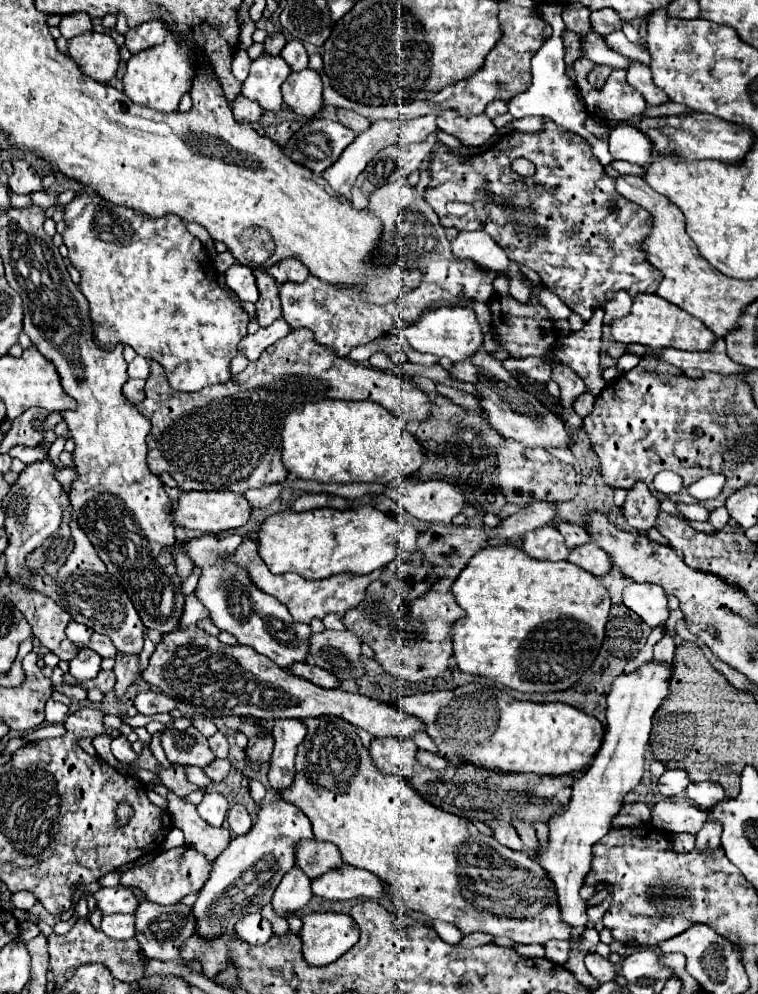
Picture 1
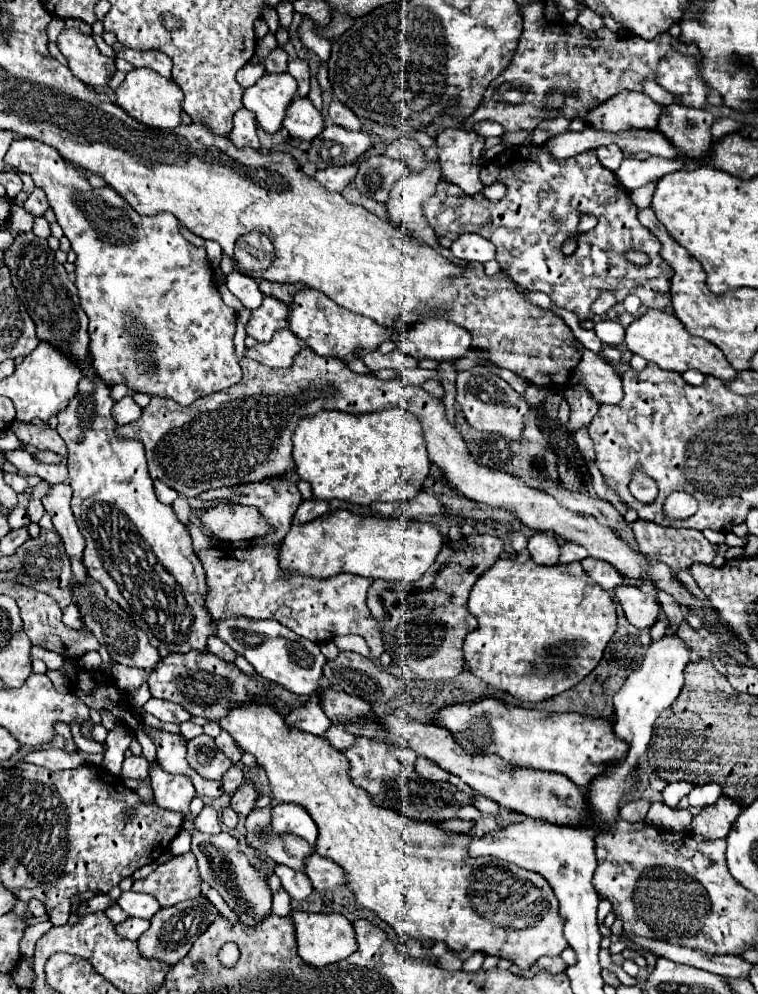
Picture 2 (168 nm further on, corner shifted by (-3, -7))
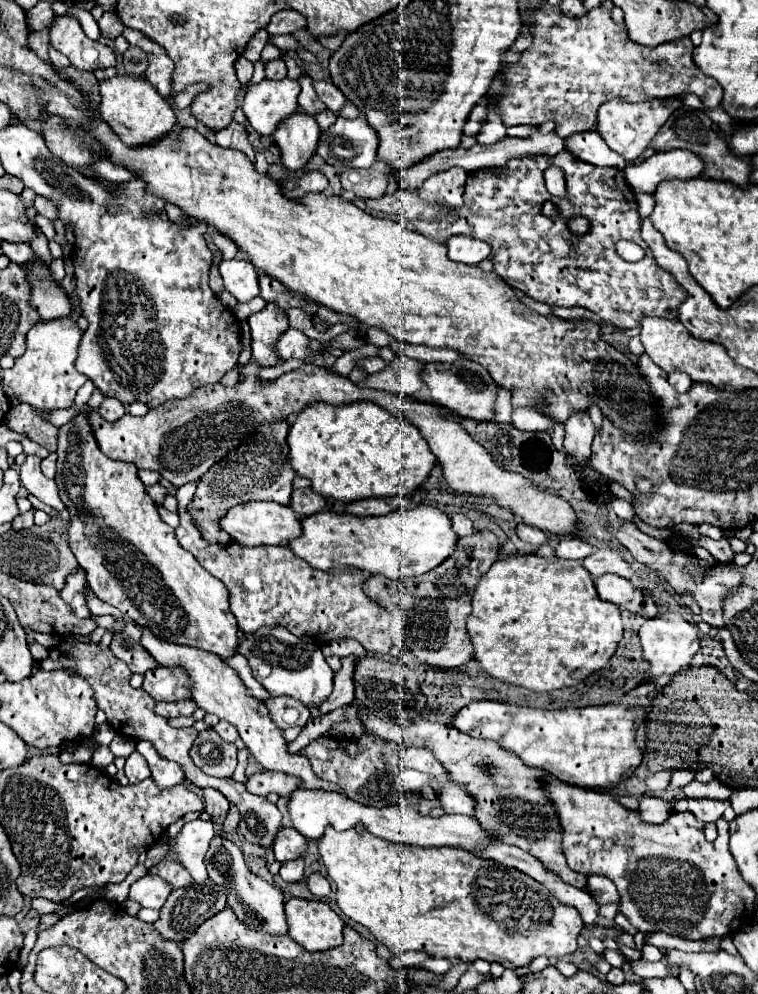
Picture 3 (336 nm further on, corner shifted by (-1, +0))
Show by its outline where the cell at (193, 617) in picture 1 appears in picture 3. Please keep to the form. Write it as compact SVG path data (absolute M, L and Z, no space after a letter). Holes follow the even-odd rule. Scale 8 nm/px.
M188 482L176 488L180 516L176 540L184 550L192 552L204 570L224 582L224 586L230 590L230 610L244 634L254 634L262 626L284 626L294 636L304 638L318 648L330 644L332 640L354 638L364 646L366 652L390 652L390 612L386 612L386 608L380 604L374 604L364 594L364 574L358 568L332 568L328 572L314 570L308 562L290 552L288 546L250 548L238 542L230 546L208 544L202 540L188 512L194 490L196 482Z

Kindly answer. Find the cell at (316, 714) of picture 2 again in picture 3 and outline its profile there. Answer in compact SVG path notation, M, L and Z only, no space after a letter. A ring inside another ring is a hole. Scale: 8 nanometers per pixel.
M346 656L342 658L342 668L334 674L334 690L328 696L328 700L322 704L322 708L310 710L312 716L322 716L330 710L342 708L354 700L354 664L358 662L356 656Z

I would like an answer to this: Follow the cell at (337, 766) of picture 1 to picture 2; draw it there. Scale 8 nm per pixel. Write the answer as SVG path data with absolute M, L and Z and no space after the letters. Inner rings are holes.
M266 703L234 707L228 717L218 723L236 739L242 751L252 753L258 765L266 769L276 801L296 803L308 811L318 827L316 853L336 861L346 871L348 889L356 895L356 901L390 923L400 937L444 941L448 949L460 953L462 959L468 959L474 951L484 951L486 955L500 955L512 961L522 959L528 965L544 955L556 957L568 947L562 935L558 899L542 875L524 871L516 865L482 865L480 859L468 855L468 833L446 831L436 821L406 819L392 809L376 807L372 795L356 787L352 777L348 777L348 759L342 751L332 747L324 737L298 729L288 731L284 717Z

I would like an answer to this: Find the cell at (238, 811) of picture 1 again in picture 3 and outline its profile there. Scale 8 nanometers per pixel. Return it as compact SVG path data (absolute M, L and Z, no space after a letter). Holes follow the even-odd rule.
M204 788L204 810L212 816L214 824L222 824L228 814L228 800L214 788Z

